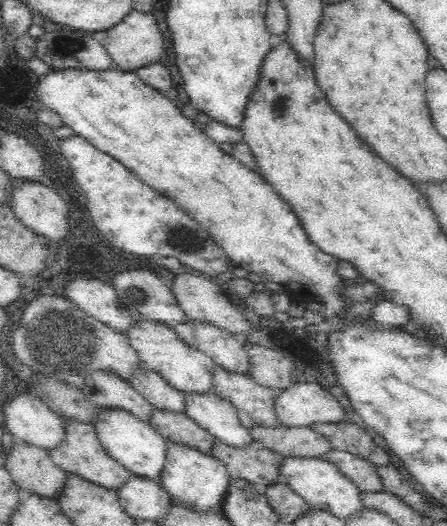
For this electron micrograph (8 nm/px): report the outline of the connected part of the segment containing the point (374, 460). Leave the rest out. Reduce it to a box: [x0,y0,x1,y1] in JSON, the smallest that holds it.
[311,421,390,466]

